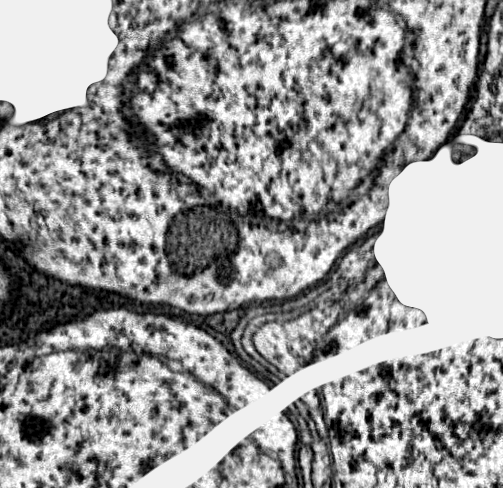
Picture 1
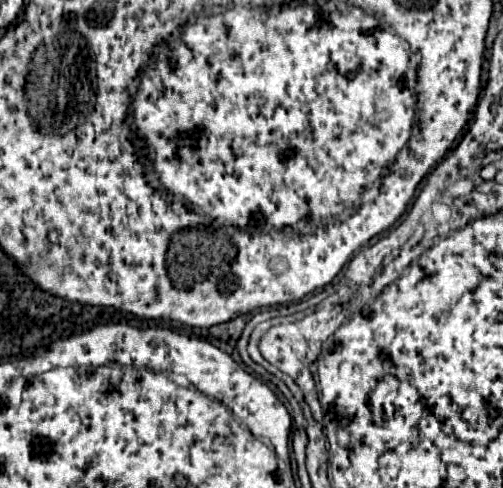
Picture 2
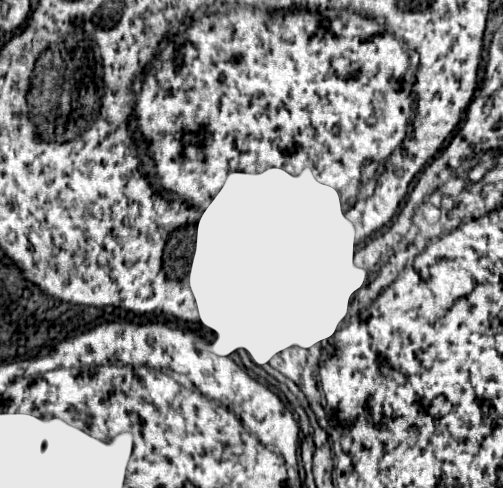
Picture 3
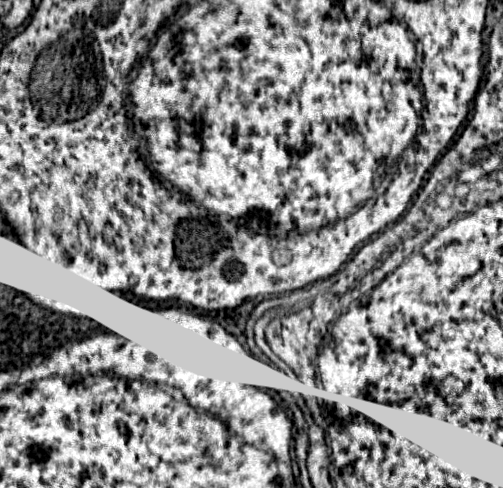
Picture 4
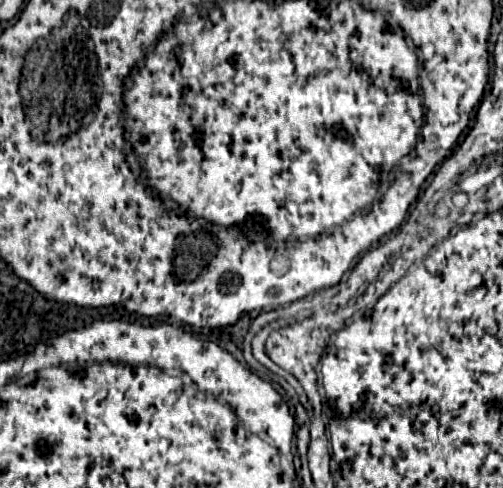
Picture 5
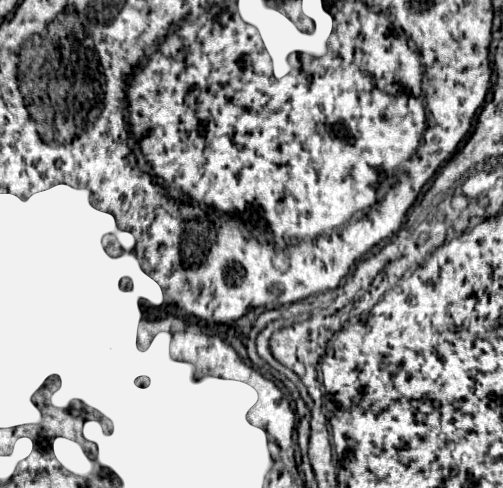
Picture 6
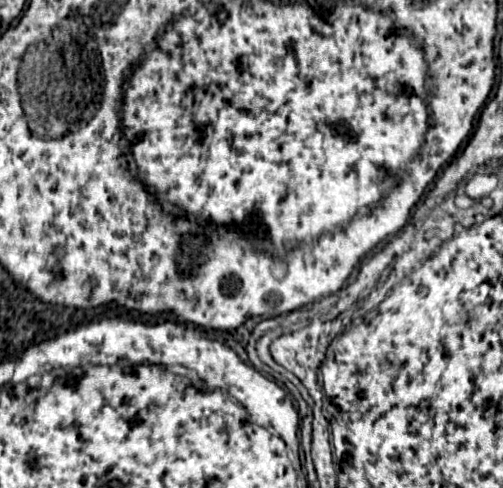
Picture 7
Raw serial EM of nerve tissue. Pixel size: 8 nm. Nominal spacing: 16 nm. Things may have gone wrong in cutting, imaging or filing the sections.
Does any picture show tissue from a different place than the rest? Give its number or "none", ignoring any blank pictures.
none

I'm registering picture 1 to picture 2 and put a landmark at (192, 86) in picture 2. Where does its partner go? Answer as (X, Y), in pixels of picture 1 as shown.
(191, 80)

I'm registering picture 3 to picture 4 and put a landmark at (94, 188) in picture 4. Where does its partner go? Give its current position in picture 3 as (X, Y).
(91, 218)

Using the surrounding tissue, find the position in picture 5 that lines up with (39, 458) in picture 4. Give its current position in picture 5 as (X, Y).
(44, 452)

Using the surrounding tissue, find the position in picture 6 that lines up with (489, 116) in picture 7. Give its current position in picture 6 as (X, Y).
(488, 117)

